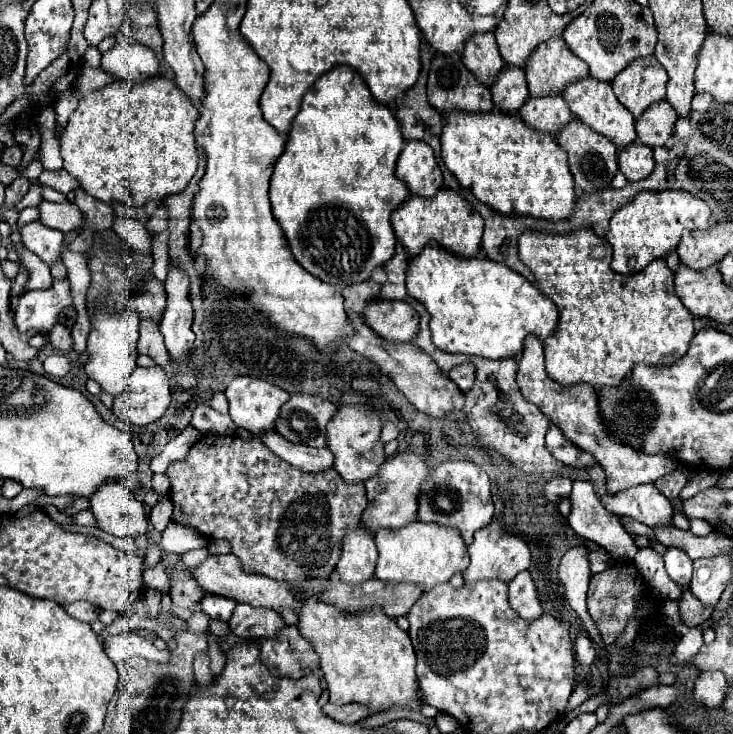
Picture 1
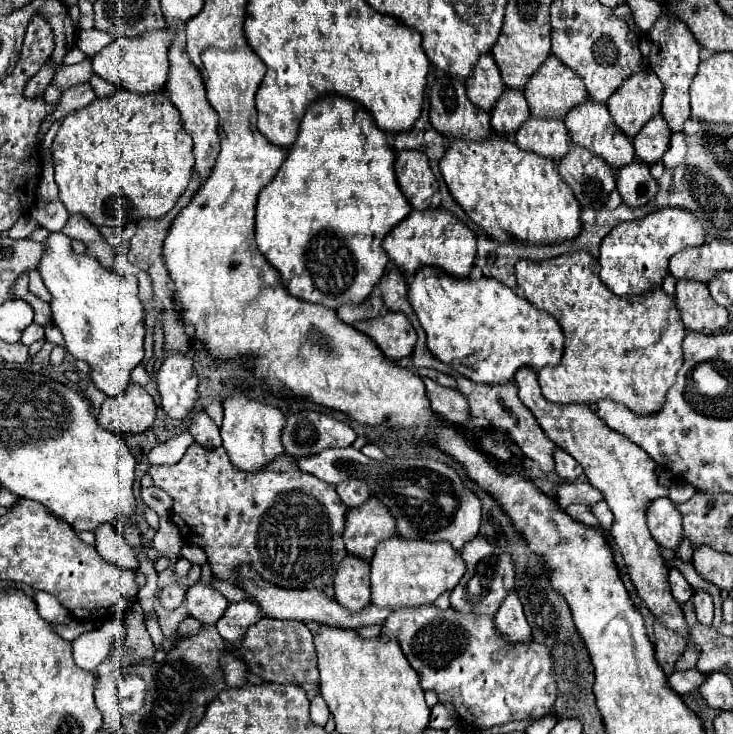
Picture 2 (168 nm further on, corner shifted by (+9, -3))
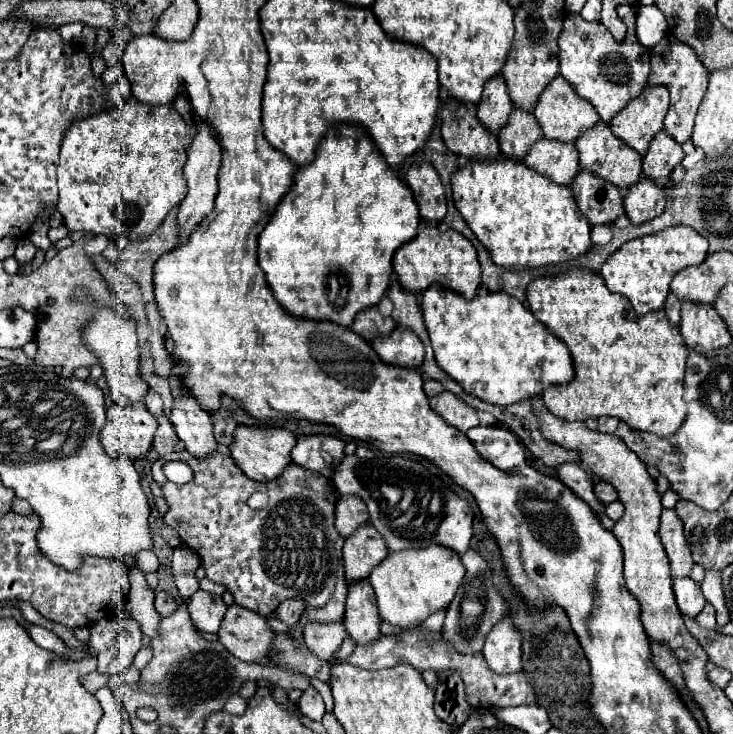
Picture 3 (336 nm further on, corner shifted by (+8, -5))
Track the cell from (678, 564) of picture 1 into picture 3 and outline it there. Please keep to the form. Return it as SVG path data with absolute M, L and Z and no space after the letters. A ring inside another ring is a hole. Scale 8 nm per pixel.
M680 578L680 580L674 580L674 594L676 594L676 602L678 602L678 608L682 614L686 616L696 616L706 600L700 592L700 586L696 582L692 582L690 578Z

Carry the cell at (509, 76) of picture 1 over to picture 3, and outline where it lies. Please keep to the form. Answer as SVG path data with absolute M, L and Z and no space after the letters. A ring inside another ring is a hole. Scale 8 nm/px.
M514 108L506 126L502 126L498 132L498 144L500 144L500 150L504 156L522 160L526 156L530 144L534 144L540 136L542 136L542 130L540 130L534 114L528 110Z

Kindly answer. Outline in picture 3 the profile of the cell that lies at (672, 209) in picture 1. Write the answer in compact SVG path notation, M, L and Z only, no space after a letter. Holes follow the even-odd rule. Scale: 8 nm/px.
M678 224L678 226L666 228L664 232L630 240L612 256L608 256L600 274L608 290L626 296L630 304L634 306L636 314L642 316L642 314L664 308L666 294L670 290L670 282L674 274L686 266L700 264L700 260L704 260L706 254L708 254L708 240L704 240L704 236L700 236L694 228Z

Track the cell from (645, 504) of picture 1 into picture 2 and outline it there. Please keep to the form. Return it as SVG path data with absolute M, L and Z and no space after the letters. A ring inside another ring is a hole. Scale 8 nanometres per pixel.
M659 498L651 502L647 510L647 524L653 538L667 550L677 550L683 540L681 514L669 498Z

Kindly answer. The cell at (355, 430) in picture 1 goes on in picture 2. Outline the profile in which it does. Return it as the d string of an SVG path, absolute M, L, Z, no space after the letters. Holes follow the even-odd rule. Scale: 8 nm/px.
M357 478L355 480L347 480L347 482L341 482L337 486L337 494L341 496L343 504L353 510L357 506L361 506L369 496L367 496L367 484L365 482L359 482Z

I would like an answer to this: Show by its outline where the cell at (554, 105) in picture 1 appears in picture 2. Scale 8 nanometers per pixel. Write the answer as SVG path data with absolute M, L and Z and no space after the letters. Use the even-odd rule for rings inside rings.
M531 116L515 136L521 150L535 152L543 158L559 162L569 152L569 132L559 120L543 120Z

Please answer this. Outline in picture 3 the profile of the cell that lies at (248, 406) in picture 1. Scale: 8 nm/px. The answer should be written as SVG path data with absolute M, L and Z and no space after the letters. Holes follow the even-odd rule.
M238 424L234 430L234 440L228 446L232 460L238 464L238 468L252 480L268 482L282 474L282 470L292 462L290 450L296 444L296 436L286 428L260 428L260 426L244 426Z

